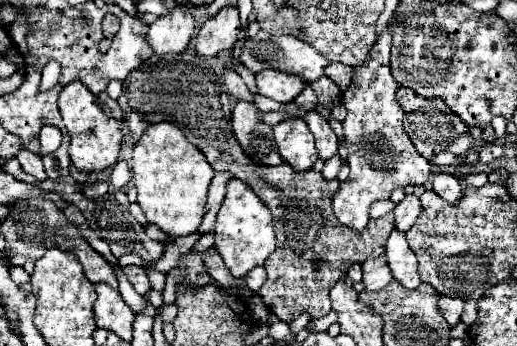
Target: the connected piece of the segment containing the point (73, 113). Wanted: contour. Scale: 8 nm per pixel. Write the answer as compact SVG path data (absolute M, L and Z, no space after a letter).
M72 81L68 83L60 97L58 97L58 107L64 119L64 125L70 133L70 161L76 169L92 173L92 171L104 171L108 167L114 167L118 161L118 151L122 147L122 131L118 127L118 121L110 119L104 109L102 103L98 99L98 95L94 95L84 83L80 81Z

